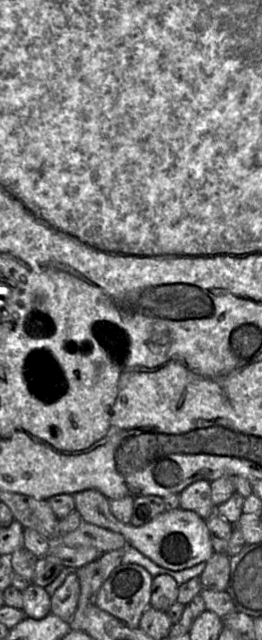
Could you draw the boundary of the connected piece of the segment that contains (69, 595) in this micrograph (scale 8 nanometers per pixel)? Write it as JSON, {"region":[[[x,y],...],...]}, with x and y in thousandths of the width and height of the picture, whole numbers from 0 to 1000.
{"region":[[[271,891],[240,913],[195,931],[195,958],[267,975],[298,947],[302,933],[302,905],[290,894]]]}

